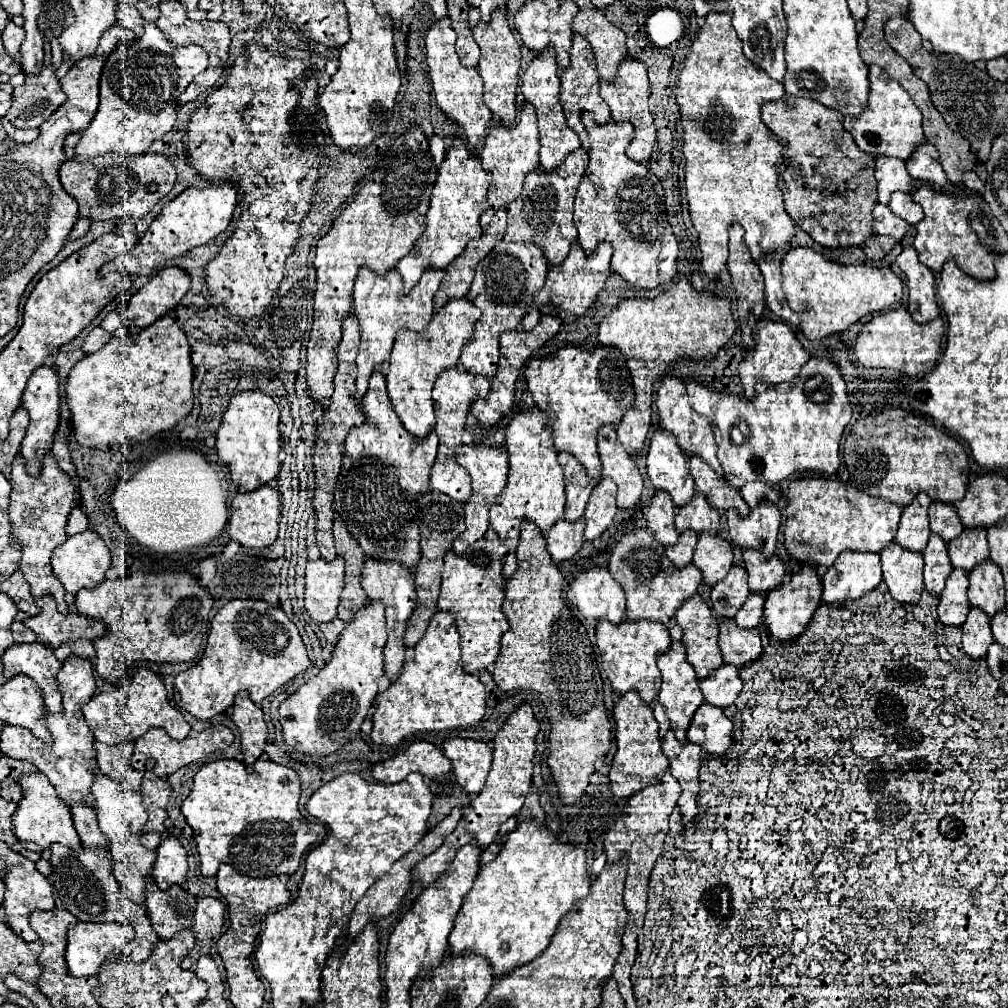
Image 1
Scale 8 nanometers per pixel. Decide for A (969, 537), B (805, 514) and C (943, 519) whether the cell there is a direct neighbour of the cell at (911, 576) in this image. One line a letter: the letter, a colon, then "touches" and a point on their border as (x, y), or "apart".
A: apart
B: touches (886, 546)
C: apart

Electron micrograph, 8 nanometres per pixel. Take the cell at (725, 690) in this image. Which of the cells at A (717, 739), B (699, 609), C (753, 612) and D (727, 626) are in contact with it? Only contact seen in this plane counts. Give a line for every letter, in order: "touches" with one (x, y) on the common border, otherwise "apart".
A: touches (713, 705)
B: touches (711, 673)
C: apart
D: touches (731, 665)

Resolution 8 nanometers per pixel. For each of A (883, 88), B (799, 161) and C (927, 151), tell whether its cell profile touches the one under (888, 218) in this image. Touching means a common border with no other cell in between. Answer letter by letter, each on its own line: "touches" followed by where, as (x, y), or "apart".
A: apart
B: touches (873, 218)
C: apart

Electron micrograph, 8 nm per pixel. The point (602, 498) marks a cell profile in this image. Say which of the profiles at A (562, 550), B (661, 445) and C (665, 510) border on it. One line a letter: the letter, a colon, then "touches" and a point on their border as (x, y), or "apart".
A: touches (583, 529)
B: apart
C: apart

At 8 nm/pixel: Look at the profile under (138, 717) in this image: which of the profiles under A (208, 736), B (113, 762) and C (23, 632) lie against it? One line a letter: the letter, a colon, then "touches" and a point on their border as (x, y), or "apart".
A: touches (166, 731)
B: touches (114, 743)
C: apart

